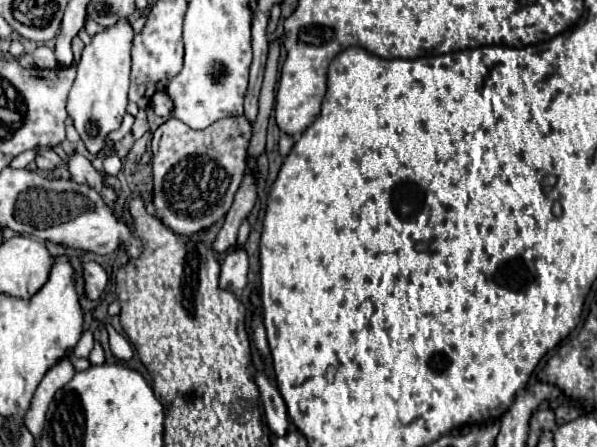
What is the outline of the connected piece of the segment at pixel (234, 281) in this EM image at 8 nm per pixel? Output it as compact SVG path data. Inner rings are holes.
M229 250L221 264L219 288L229 292L241 292L247 284L247 254L245 250Z

